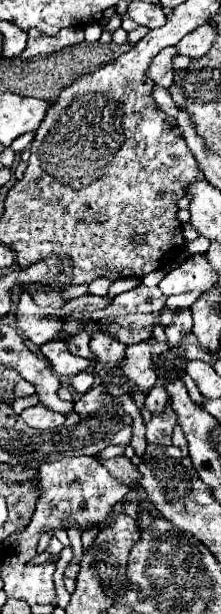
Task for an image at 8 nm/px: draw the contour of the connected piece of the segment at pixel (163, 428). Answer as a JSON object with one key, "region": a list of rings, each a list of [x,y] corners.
{"region":[[[167,400],[165,410],[159,414],[153,414],[151,420],[147,422],[147,442],[149,444],[161,444],[169,446],[171,444],[171,434],[175,426],[175,410],[171,410],[171,402]]]}

